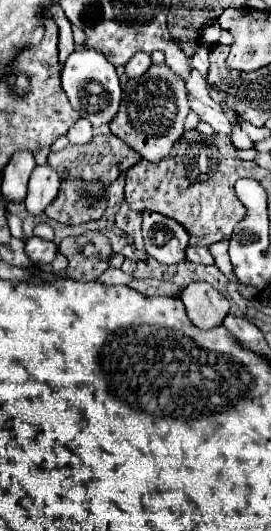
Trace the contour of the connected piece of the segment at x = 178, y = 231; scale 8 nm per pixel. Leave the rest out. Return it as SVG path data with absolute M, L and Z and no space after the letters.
M143 212L143 238L147 254L157 262L171 266L185 260L191 234L179 222L163 214Z

